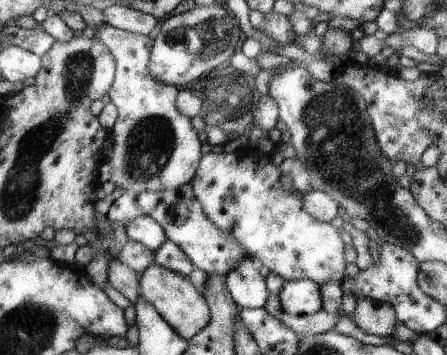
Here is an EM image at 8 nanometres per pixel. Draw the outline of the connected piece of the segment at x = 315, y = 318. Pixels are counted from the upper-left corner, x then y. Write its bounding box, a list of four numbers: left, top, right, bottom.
[279,308,340,339]

